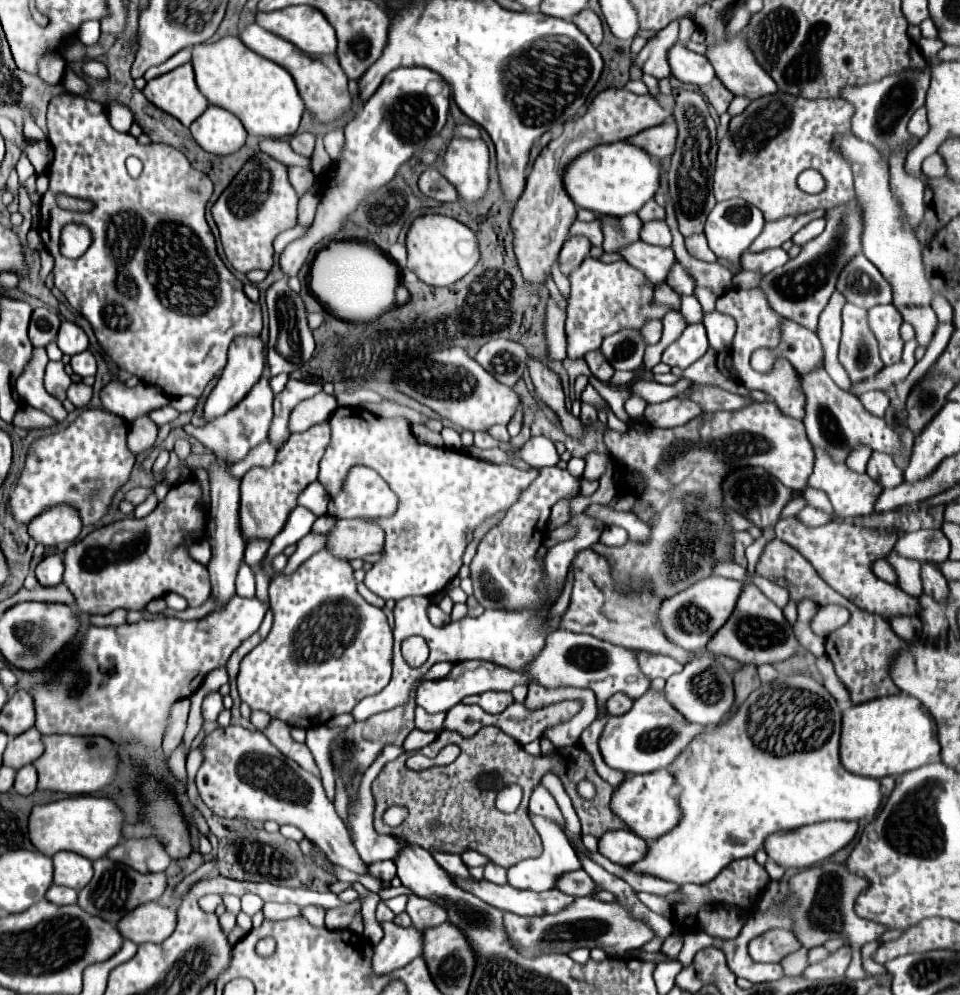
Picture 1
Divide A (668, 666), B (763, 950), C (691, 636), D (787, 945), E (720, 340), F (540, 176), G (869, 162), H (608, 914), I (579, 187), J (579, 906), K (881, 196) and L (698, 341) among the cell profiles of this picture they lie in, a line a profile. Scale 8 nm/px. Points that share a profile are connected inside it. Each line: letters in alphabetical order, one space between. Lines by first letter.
A
B D
C
E
F
G K
H J
I
L

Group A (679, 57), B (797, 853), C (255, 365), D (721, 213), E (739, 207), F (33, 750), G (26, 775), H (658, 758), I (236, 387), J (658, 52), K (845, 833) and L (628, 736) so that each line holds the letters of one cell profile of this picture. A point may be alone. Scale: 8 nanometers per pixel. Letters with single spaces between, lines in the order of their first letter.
A
B K
C I
D E
F
G
H L
J

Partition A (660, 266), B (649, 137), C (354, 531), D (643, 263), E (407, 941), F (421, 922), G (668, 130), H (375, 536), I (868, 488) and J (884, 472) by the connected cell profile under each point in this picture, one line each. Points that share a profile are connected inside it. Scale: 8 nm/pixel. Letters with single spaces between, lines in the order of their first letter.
A D
B G
C H
E
F
I
J

